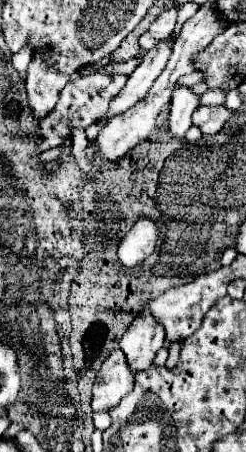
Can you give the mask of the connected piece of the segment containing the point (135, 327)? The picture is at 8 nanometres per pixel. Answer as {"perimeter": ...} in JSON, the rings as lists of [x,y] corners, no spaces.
{"perimeter":[[[144,303],[142,313],[134,315],[132,325],[120,339],[120,349],[124,351],[130,369],[144,371],[152,365],[152,359],[158,349],[164,345],[164,327],[156,323],[154,315],[148,311],[148,303]]]}

